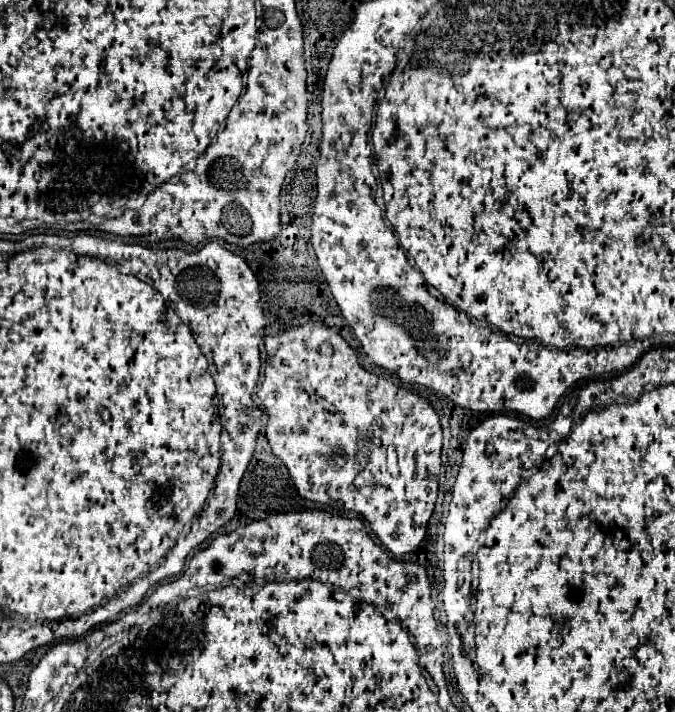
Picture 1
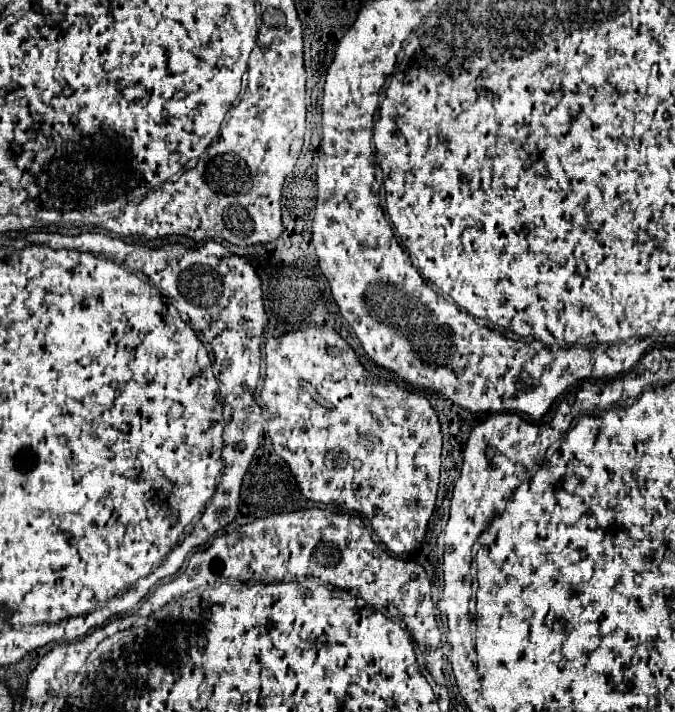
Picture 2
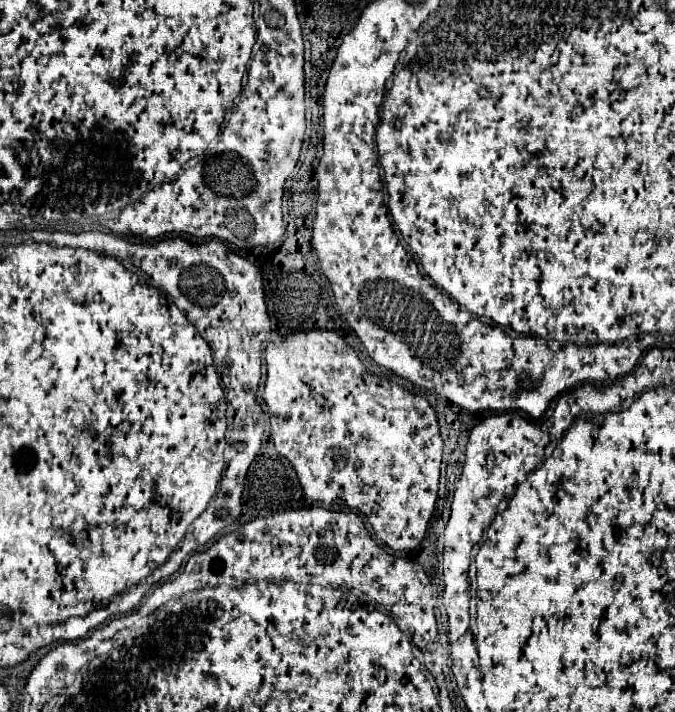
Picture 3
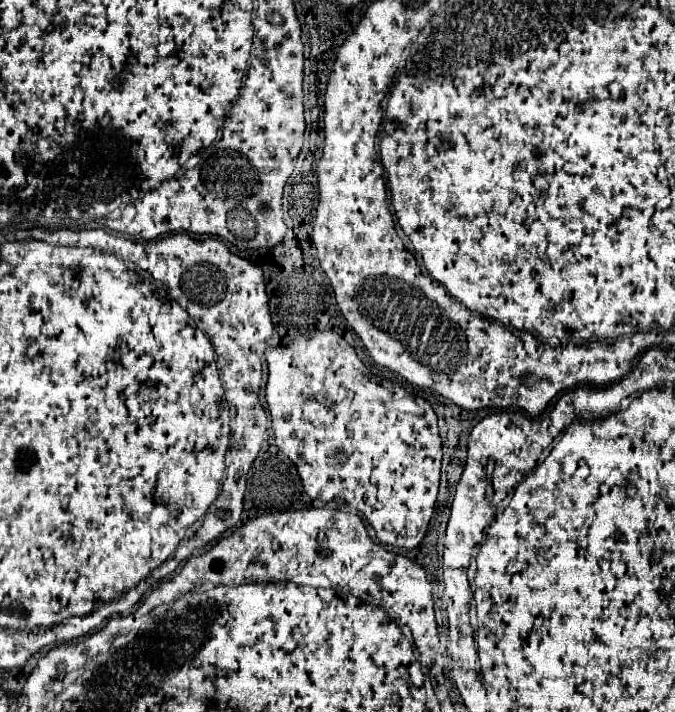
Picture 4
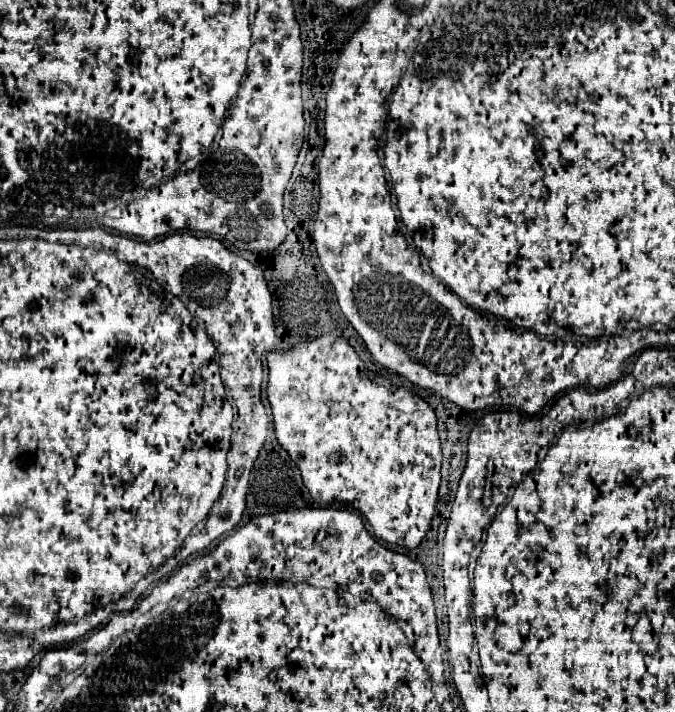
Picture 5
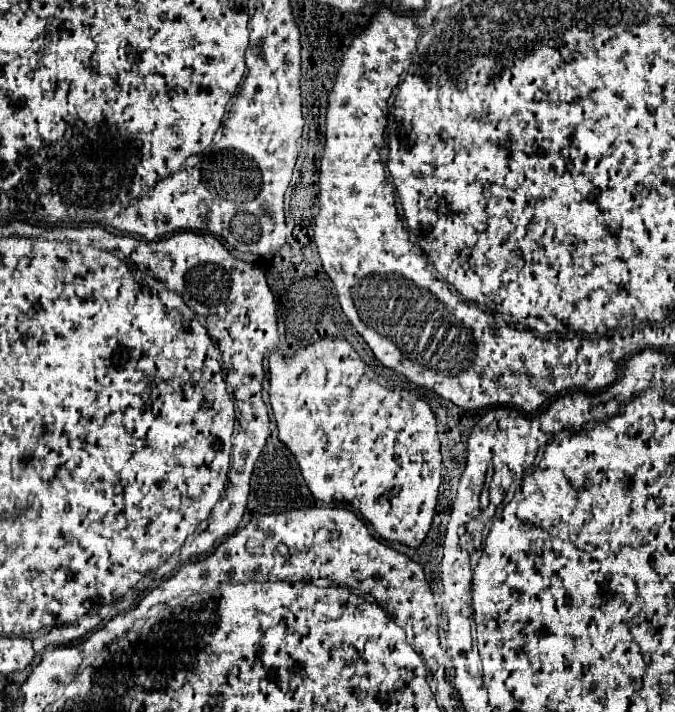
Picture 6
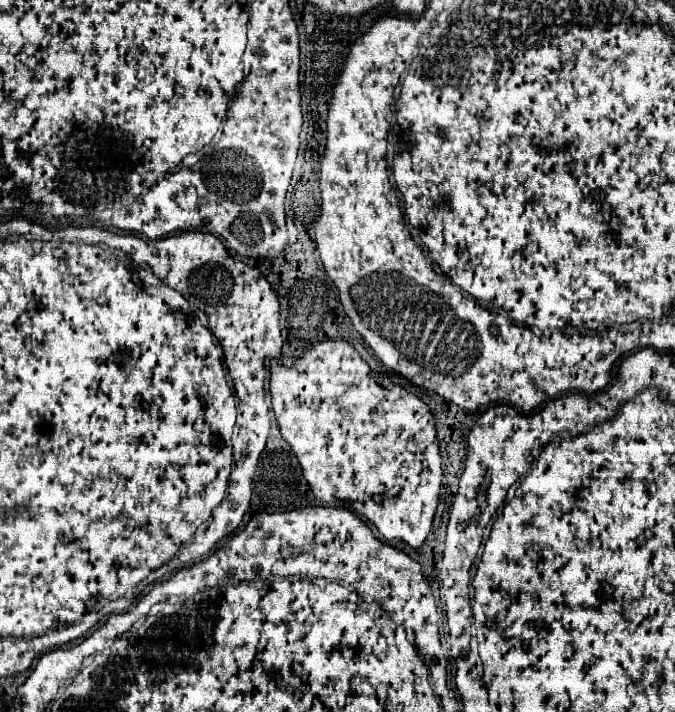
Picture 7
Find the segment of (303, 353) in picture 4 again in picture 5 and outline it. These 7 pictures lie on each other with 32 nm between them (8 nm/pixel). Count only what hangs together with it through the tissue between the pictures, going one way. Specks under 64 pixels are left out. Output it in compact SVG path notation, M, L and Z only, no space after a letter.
M334 334L318 336L290 352L270 352L268 368L268 400L276 438L298 464L310 496L324 504L348 502L366 516L380 540L416 548L430 530L441 481L441 443L432 408L403 387L395 385L386 390L376 384L354 348Z

